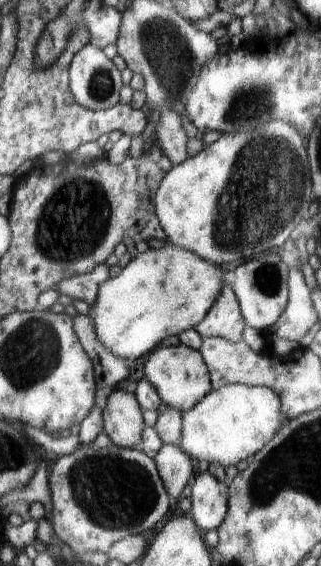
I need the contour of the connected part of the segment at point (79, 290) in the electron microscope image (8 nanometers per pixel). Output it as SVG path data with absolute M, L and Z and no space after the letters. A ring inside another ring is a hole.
M103 264L97 265L91 273L67 276L61 279L55 287L55 291L61 295L67 295L74 300L83 300L89 307L95 305L97 293L101 283L105 283L110 277L110 269Z

